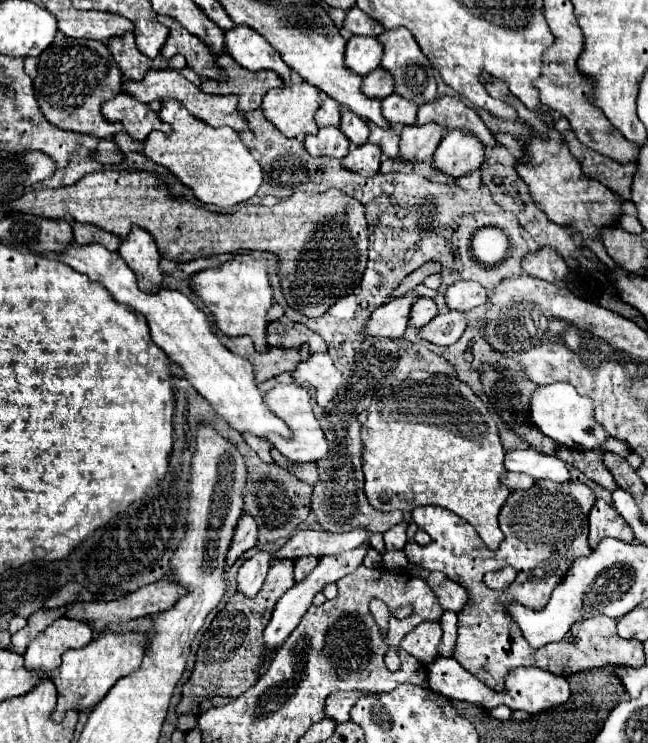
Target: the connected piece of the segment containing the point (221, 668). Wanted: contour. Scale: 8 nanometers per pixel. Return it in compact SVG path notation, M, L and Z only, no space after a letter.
M274 560L266 582L256 598L246 598L234 594L226 606L212 620L208 632L204 632L200 640L200 648L196 654L196 666L192 670L190 680L182 688L182 700L176 706L176 714L194 714L228 704L244 694L250 686L256 684L262 670L262 632L270 622L274 612L274 604L282 598L286 590L290 590L294 582L294 560Z

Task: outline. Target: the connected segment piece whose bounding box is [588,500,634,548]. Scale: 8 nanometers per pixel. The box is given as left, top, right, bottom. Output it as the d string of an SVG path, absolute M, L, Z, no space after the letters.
M598 500L590 512L590 548L596 548L596 544L604 538L618 538L622 542L632 542L632 528L626 524L626 520L614 510L614 506L606 504L604 500Z

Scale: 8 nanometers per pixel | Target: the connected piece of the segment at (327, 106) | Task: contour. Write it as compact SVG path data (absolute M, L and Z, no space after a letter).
M326 98L322 102L322 106L318 108L316 116L314 116L318 128L326 128L326 126L338 126L340 124L340 104L332 98Z

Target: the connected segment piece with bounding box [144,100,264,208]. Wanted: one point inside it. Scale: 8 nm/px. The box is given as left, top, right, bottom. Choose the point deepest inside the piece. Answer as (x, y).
(213, 162)

